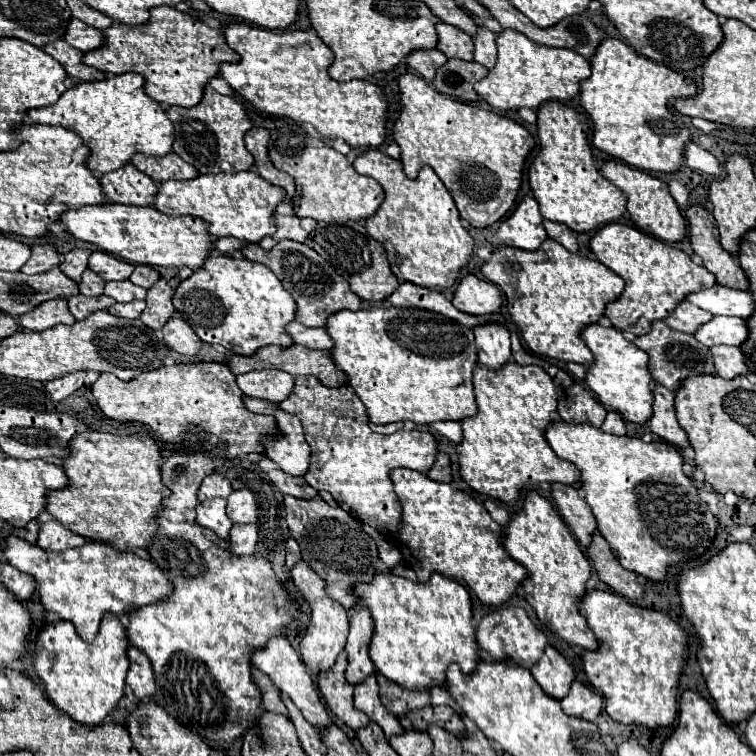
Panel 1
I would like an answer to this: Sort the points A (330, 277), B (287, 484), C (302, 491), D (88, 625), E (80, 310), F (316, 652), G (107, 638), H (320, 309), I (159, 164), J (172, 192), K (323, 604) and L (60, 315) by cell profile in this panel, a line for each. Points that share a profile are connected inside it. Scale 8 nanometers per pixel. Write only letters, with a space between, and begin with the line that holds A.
A H
B C
D
E
F K
G
I
J
L

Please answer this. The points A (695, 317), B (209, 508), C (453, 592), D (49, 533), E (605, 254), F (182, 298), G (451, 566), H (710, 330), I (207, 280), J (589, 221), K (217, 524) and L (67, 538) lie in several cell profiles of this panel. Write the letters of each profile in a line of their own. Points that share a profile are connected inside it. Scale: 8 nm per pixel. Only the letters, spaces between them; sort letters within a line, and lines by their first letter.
A
B K
C
D L
E
F I
G
H
J

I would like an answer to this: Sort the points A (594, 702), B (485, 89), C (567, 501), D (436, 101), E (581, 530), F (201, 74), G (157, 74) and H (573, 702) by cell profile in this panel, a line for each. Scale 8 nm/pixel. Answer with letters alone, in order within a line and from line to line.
A H
B
C E
D
F G

